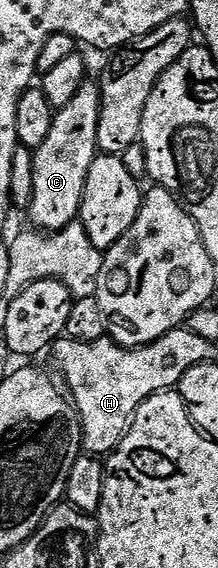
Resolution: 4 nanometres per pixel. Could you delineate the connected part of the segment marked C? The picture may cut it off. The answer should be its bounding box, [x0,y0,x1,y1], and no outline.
[30,81,100,233]

